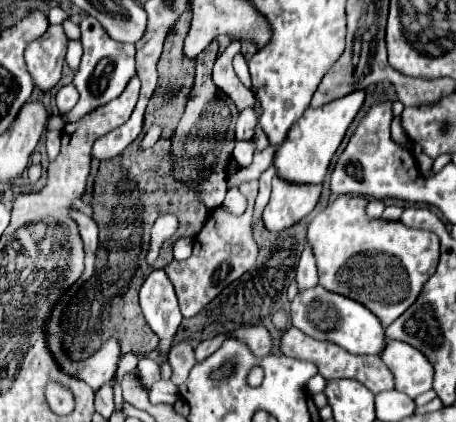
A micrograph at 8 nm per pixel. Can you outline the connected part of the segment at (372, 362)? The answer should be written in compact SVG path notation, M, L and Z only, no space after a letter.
M288 327L286 329L286 333L282 335L280 349L282 349L284 355L290 355L290 357L296 357L296 359L314 363L324 379L340 379L340 377L356 379L364 387L368 387L372 393L380 393L380 391L386 391L386 389L394 387L394 379L390 377L390 371L378 359L378 355L353 355L352 353L348 353L346 349L330 343L330 341L316 341L316 339L308 337L306 333L302 333L296 327Z

